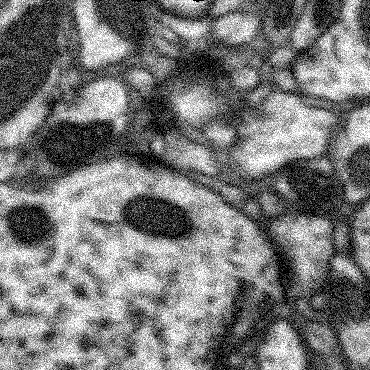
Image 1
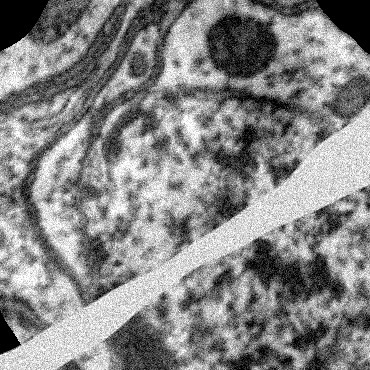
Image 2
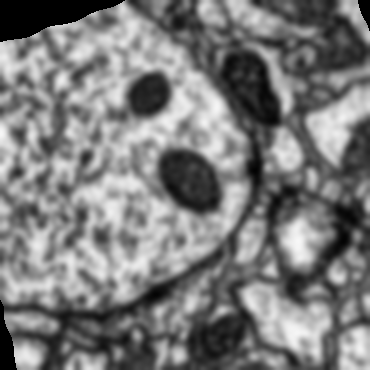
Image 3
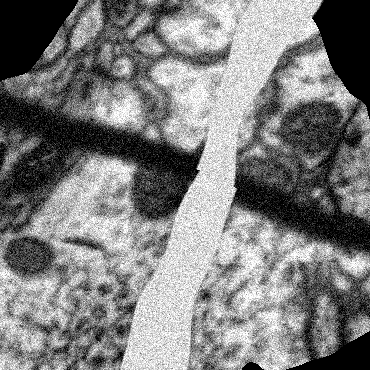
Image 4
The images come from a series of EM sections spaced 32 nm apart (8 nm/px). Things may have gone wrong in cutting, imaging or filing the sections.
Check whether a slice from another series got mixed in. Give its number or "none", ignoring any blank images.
2

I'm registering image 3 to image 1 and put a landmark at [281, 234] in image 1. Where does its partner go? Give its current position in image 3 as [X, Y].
[196, 280]

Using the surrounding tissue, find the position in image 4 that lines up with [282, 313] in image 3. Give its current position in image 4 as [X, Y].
[187, 111]

